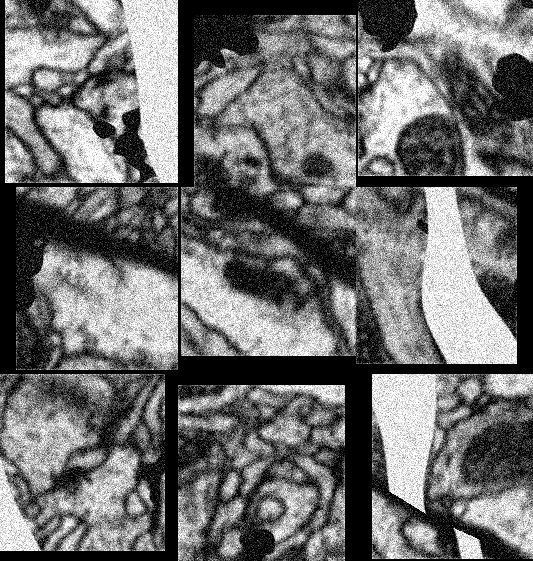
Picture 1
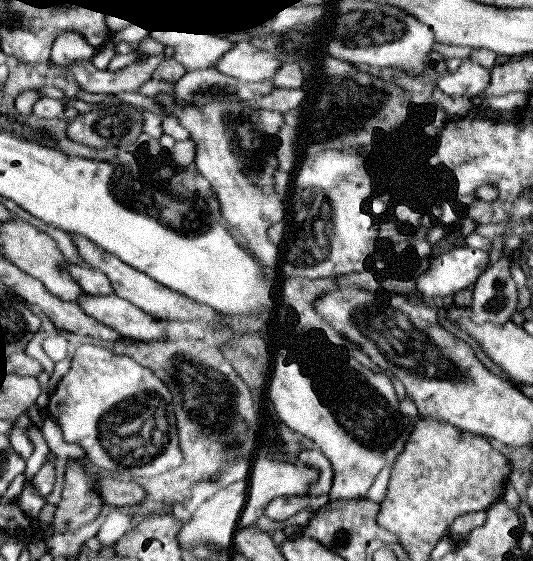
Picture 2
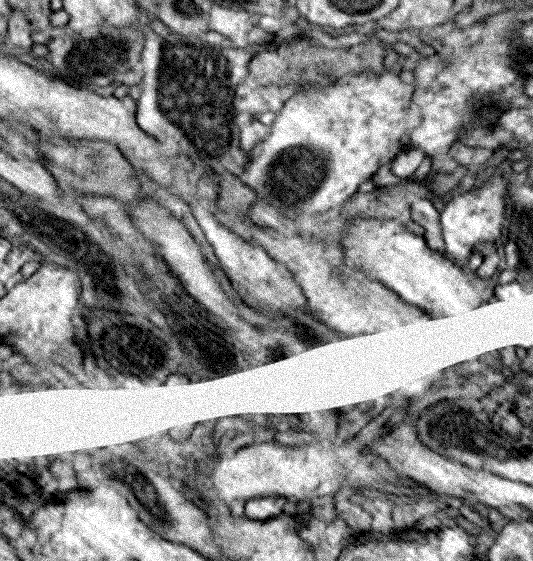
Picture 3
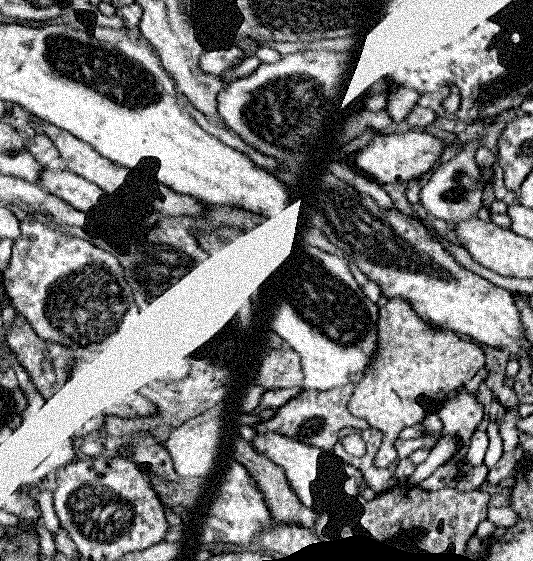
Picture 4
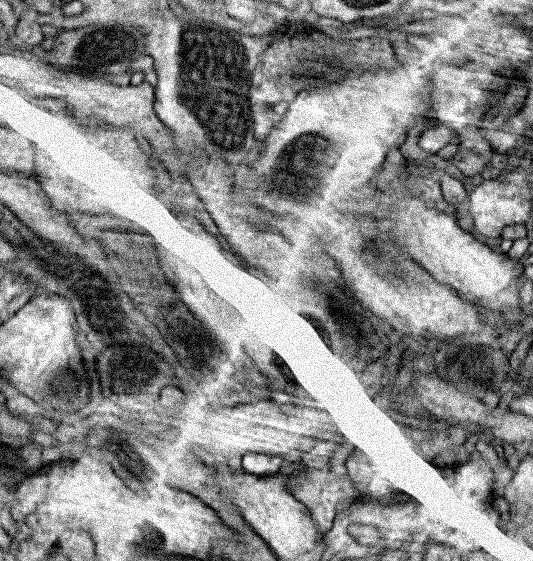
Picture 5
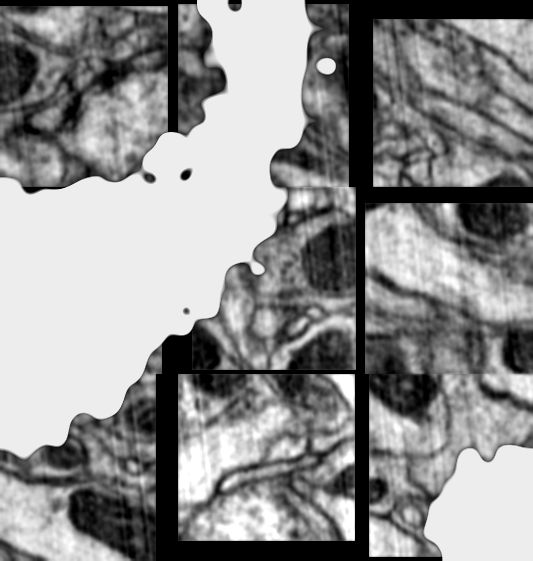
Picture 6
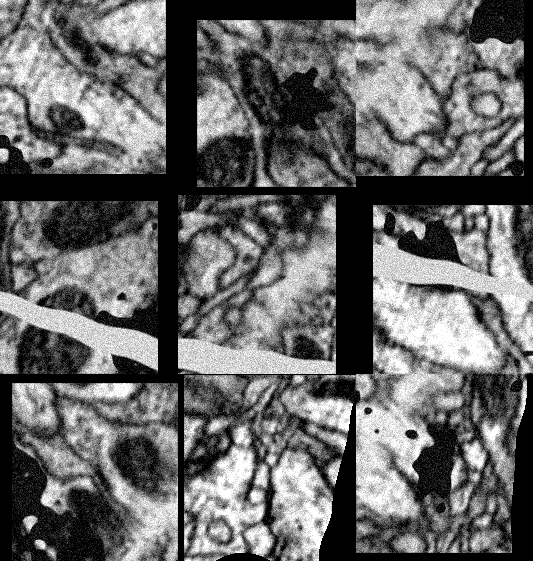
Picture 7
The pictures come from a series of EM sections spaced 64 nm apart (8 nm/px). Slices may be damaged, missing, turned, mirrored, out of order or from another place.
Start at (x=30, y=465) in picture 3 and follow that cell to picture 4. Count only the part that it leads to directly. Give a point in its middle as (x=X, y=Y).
(x=130, y=404)

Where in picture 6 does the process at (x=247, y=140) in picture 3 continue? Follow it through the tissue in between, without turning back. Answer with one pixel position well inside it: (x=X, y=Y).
(x=268, y=322)

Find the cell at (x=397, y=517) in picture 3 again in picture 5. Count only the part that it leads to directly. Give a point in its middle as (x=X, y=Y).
(x=451, y=445)

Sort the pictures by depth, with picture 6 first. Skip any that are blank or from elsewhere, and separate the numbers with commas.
6, 4, 2, 1, 7, 5, 3

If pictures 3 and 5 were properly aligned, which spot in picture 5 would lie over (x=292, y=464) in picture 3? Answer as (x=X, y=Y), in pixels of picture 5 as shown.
(x=288, y=422)

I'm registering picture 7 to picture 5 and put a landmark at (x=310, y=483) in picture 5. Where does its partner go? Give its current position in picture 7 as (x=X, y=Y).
(x=428, y=50)

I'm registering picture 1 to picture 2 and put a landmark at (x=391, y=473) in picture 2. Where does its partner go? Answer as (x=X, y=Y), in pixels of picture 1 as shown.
(x=8, y=401)

